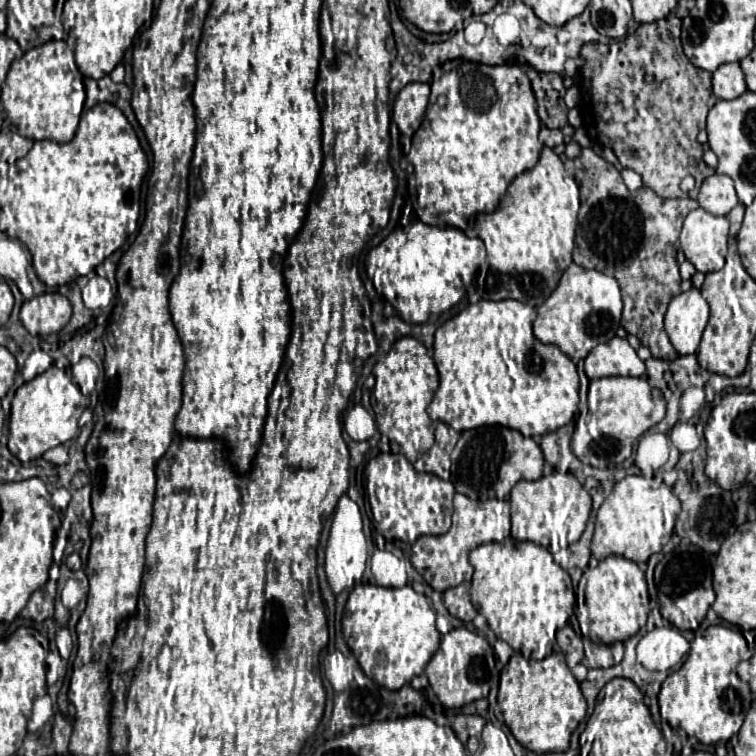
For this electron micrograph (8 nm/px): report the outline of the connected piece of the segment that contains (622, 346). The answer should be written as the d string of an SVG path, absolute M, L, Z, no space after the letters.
M611 338L605 344L595 346L585 358L587 378L603 376L643 376L645 364L625 338Z

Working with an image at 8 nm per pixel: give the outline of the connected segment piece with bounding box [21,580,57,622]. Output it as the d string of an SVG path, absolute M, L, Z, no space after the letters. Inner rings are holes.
M49 580L43 588L39 588L37 592L31 594L27 606L23 608L21 616L31 618L35 622L43 622L47 618L53 616L53 600L55 600L55 588L57 584L53 580Z

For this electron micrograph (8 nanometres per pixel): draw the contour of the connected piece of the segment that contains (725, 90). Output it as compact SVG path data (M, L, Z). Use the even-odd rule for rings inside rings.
M739 62L721 64L713 74L713 94L721 100L733 100L747 90Z

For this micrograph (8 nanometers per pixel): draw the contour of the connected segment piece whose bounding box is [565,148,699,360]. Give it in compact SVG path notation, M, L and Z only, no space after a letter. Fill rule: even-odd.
M583 148L575 160L567 160L565 170L577 180L581 190L575 260L585 268L599 268L599 264L603 264L601 268L613 268L623 294L621 326L629 334L635 334L651 350L653 358L675 360L677 352L665 334L663 316L669 302L681 294L681 276L675 258L679 252L679 232L685 216L699 206L697 200L677 198L667 204L651 188L629 190L615 166L591 148Z

